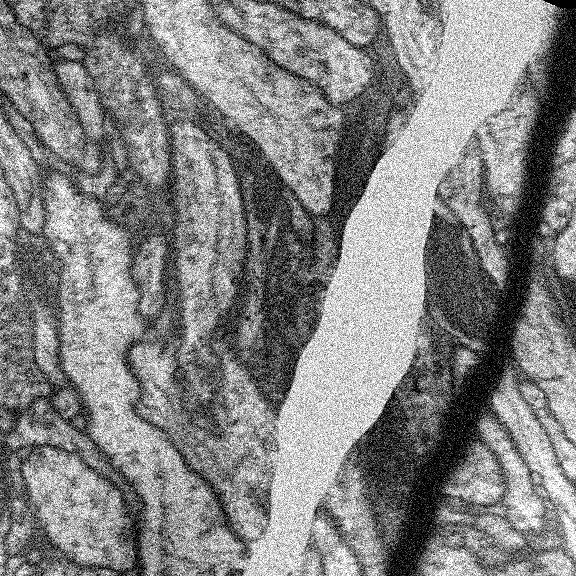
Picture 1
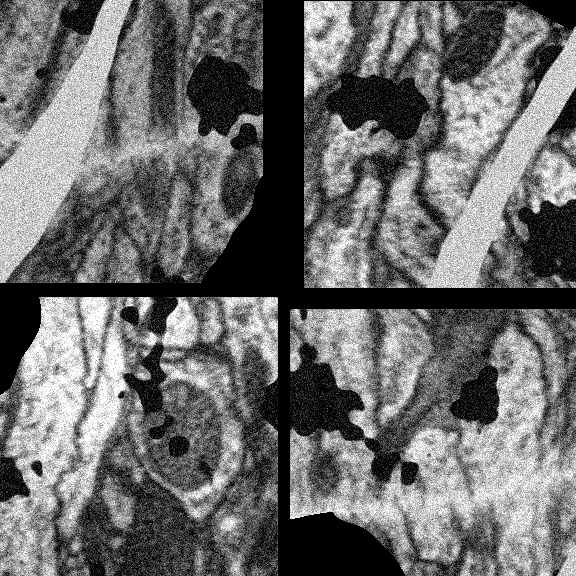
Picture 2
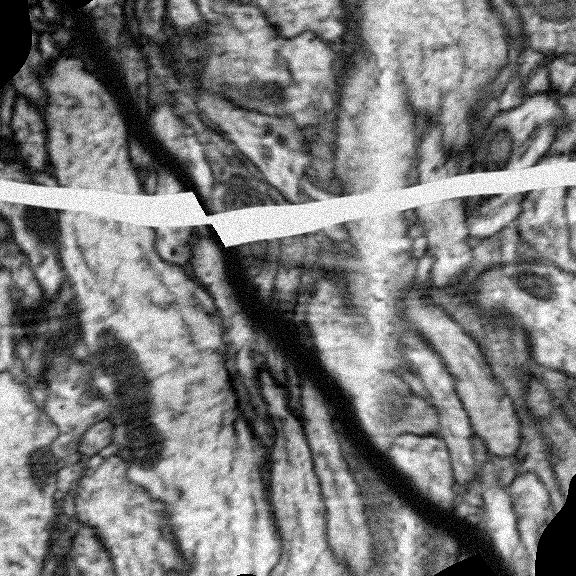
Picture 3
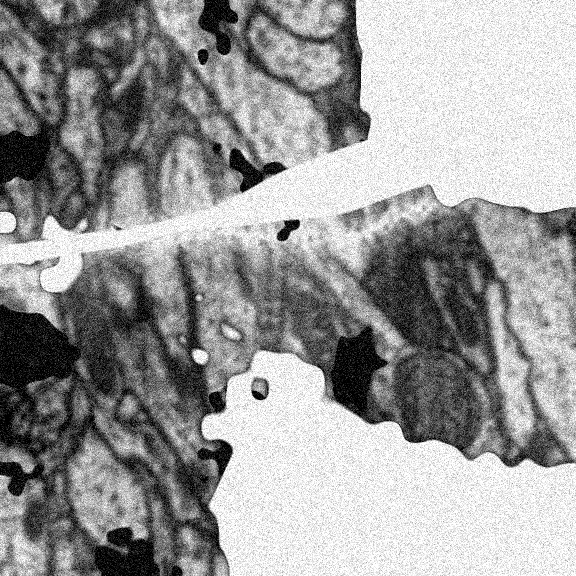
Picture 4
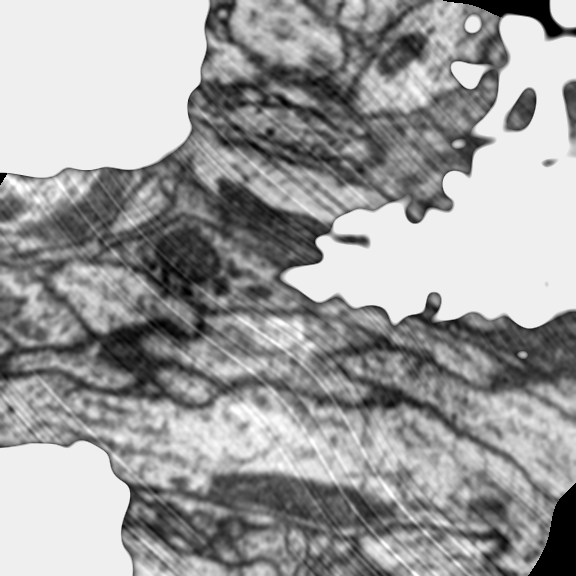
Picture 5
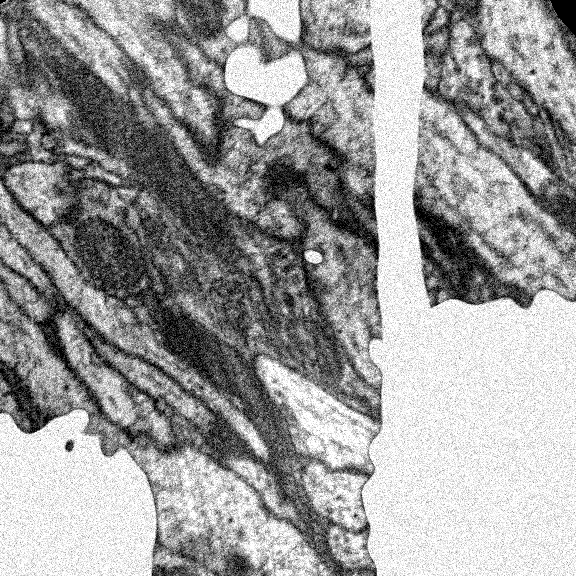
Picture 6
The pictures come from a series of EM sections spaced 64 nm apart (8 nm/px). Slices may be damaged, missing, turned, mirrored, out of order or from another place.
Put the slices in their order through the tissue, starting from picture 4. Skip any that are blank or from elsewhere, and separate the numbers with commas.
4, 2, 1, 6, 3, 5

